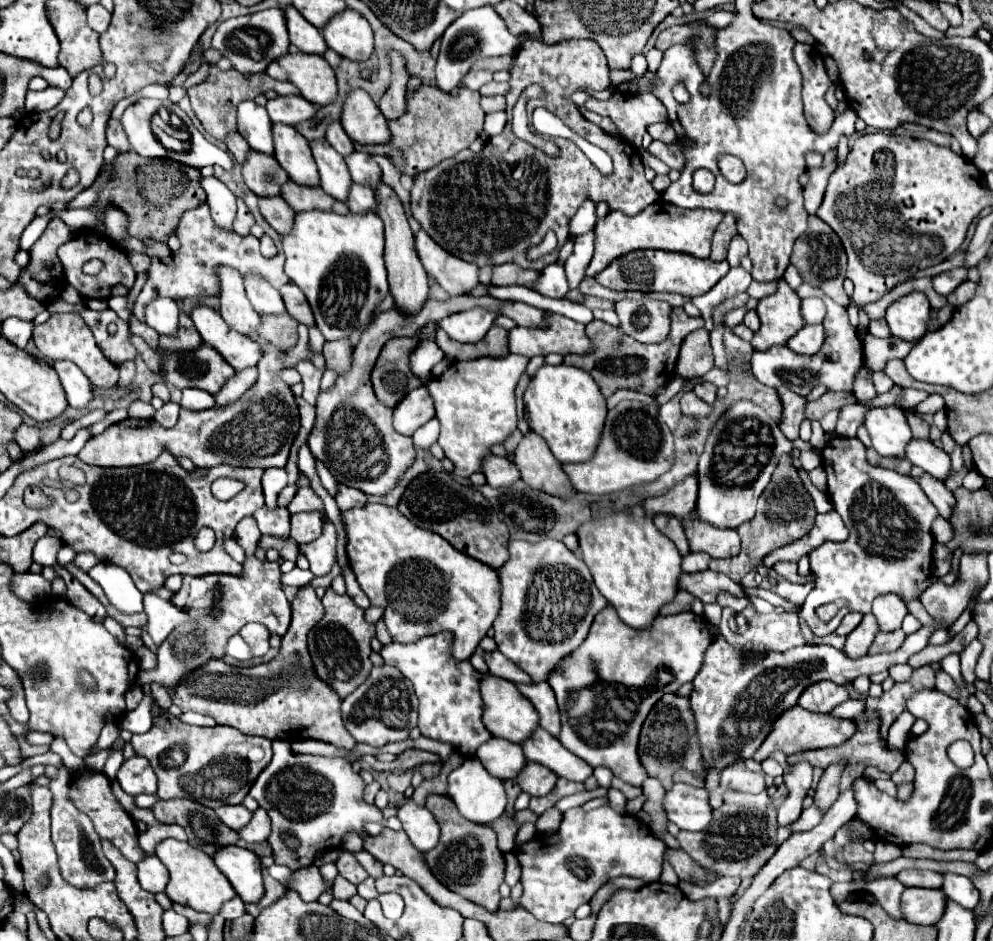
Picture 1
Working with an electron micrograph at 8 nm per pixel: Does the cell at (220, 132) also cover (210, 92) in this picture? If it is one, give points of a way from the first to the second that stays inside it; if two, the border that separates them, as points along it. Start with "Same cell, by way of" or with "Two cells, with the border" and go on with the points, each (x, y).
Same cell, by way of (209, 112)

